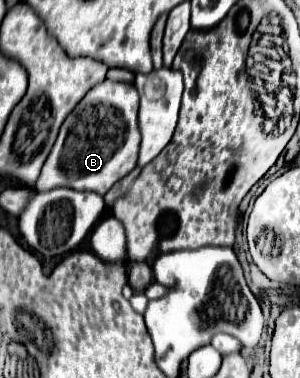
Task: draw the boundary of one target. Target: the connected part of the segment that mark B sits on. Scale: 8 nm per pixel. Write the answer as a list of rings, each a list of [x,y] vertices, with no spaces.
[[[105,79],[95,85],[65,119],[53,151],[35,183],[35,189],[49,191],[55,187],[69,187],[105,195],[137,165],[141,145],[137,109],[139,95],[133,83]]]

